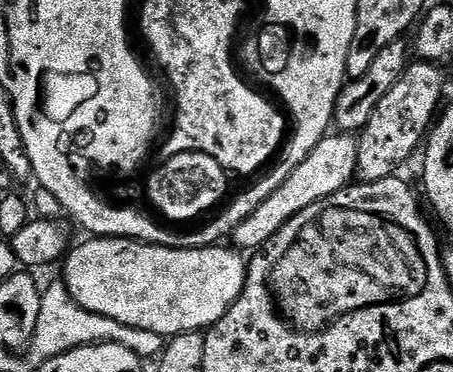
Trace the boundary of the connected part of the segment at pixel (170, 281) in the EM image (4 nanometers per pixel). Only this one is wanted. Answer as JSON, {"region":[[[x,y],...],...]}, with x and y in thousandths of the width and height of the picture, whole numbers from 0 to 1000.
{"region":[[[203,634],[192,645],[196,651],[179,661],[161,659],[137,704],[137,755],[159,788],[159,801],[199,839],[260,860],[260,871],[278,871],[287,882],[313,882],[322,892],[377,903],[422,887],[457,890],[521,815],[547,747],[541,685],[494,656],[400,672],[393,664],[338,661],[333,651],[311,651],[298,640]]]}

